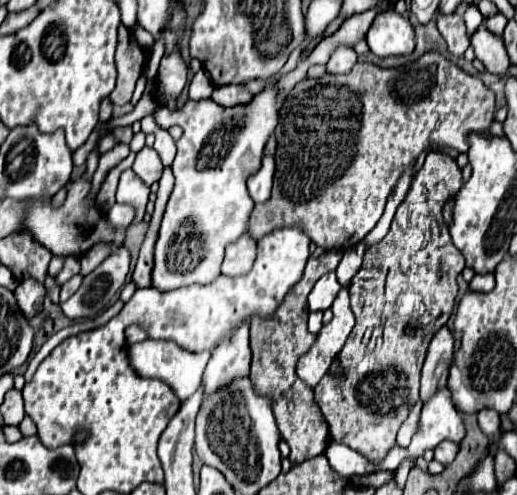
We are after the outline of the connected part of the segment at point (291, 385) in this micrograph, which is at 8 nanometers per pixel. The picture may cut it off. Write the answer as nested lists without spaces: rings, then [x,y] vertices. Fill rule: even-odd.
[[[327,251],[321,257],[311,257],[307,261],[303,279],[297,283],[297,287],[293,287],[293,291],[289,291],[285,303],[281,303],[281,307],[277,309],[277,315],[273,315],[273,319],[253,319],[251,321],[253,363],[251,363],[249,379],[251,379],[257,395],[271,399],[271,407],[273,407],[273,415],[279,425],[281,439],[291,447],[289,461],[293,465],[323,453],[329,445],[327,421],[323,419],[319,407],[313,401],[313,391],[297,377],[295,365],[297,365],[299,357],[303,353],[307,353],[309,347],[319,337],[307,329],[307,313],[303,311],[303,307],[307,303],[307,295],[321,275],[335,271],[337,263],[341,261],[341,255],[343,255],[341,251]]]

